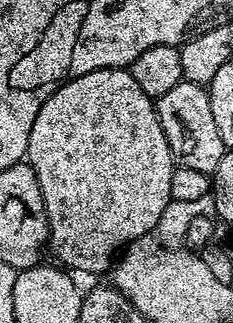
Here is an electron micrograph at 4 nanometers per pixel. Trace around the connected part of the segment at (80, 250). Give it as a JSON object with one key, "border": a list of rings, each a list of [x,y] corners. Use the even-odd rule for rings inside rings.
{"border":[[[108,67],[99,69],[95,73],[83,73],[83,77],[68,79],[59,89],[55,89],[55,93],[51,93],[47,101],[43,101],[35,117],[35,125],[31,125],[27,162],[35,169],[35,177],[39,177],[39,189],[43,193],[43,205],[47,209],[49,222],[48,246],[51,251],[53,247],[54,253],[57,254],[56,262],[73,273],[90,271],[91,274],[97,275],[100,271],[108,272],[122,248],[135,242],[136,239],[145,239],[150,233],[155,232],[155,221],[163,217],[163,209],[167,209],[171,199],[171,173],[175,166],[173,154],[167,145],[167,137],[163,137],[163,125],[159,125],[154,100],[149,99],[147,93],[143,93],[143,89],[139,89],[135,77],[128,69]]]}

